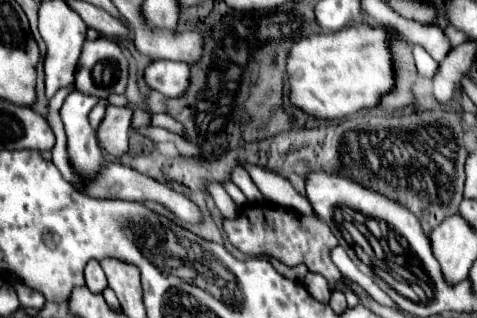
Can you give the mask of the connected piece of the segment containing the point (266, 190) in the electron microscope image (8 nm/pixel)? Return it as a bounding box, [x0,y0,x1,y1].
[246,166,316,216]

